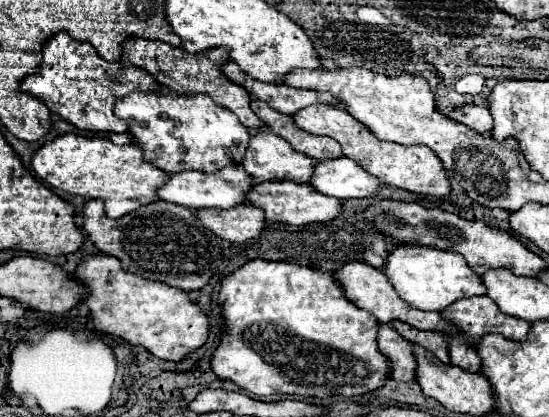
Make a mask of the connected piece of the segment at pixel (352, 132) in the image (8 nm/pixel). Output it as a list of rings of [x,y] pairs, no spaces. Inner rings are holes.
[[[312,104],[304,110],[300,110],[294,116],[296,124],[302,126],[302,130],[310,134],[320,134],[320,136],[330,136],[334,138],[340,146],[344,156],[350,160],[358,162],[366,172],[374,174],[380,178],[382,184],[396,186],[414,194],[424,194],[424,196],[448,196],[450,194],[450,180],[448,174],[440,162],[440,158],[426,146],[402,146],[394,142],[380,142],[364,124],[356,122],[344,108],[334,108],[328,104]]]

